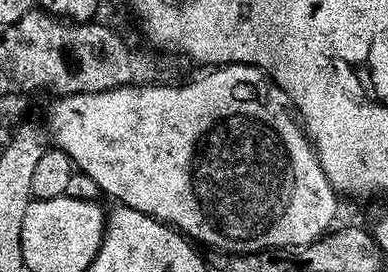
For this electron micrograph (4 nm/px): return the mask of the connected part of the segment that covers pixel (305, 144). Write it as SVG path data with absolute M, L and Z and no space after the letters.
M240 62L211 68L203 73L207 74L185 83L184 86L148 84L146 86L118 86L105 92L64 93L62 96L56 97L59 99L48 108L45 129L50 141L58 149L64 150L72 163L98 184L104 195L107 193L109 197L115 198L111 200L120 206L128 206L137 212L145 212L150 218L156 218L158 222L166 222L180 234L194 240L200 247L222 250L224 254L248 254L262 250L302 248L308 246L310 242L322 238L328 230L336 225L335 213L339 210L338 200L340 201L340 199L329 184L319 163L319 158L315 155L315 149L312 148L310 140L304 134L303 127L293 113L283 89L275 85L256 66L246 66Z

